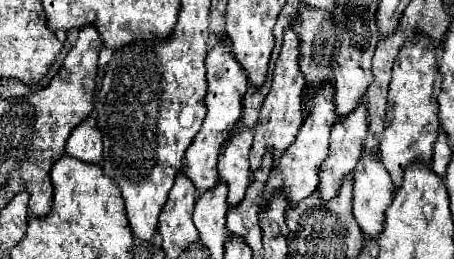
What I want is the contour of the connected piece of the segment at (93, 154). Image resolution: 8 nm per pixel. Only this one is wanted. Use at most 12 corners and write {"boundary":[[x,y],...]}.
{"boundary":[[94,117],[74,127],[66,153],[88,163],[102,159],[102,135]]}

